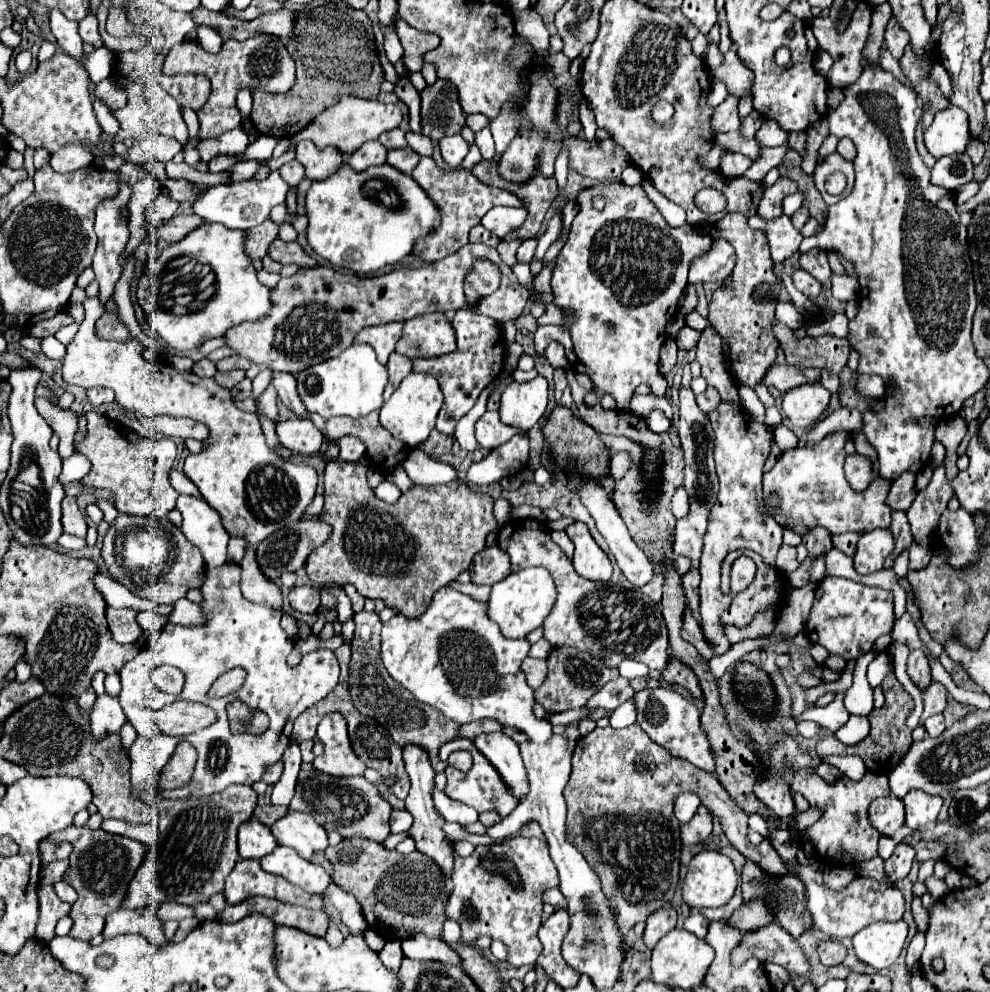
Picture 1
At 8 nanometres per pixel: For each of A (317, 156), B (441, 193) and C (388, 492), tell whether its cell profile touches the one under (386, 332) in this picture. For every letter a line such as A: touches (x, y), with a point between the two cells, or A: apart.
A: apart
B: apart
C: apart

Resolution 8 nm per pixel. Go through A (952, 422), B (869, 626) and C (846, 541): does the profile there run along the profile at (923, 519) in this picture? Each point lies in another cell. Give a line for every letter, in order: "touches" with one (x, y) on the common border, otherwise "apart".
A: touches (945, 473)
B: apart
C: apart

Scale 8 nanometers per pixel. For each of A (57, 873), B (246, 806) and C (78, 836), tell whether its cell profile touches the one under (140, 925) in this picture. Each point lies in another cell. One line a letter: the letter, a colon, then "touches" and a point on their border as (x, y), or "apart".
A: apart
B: touches (138, 907)
C: touches (106, 916)

